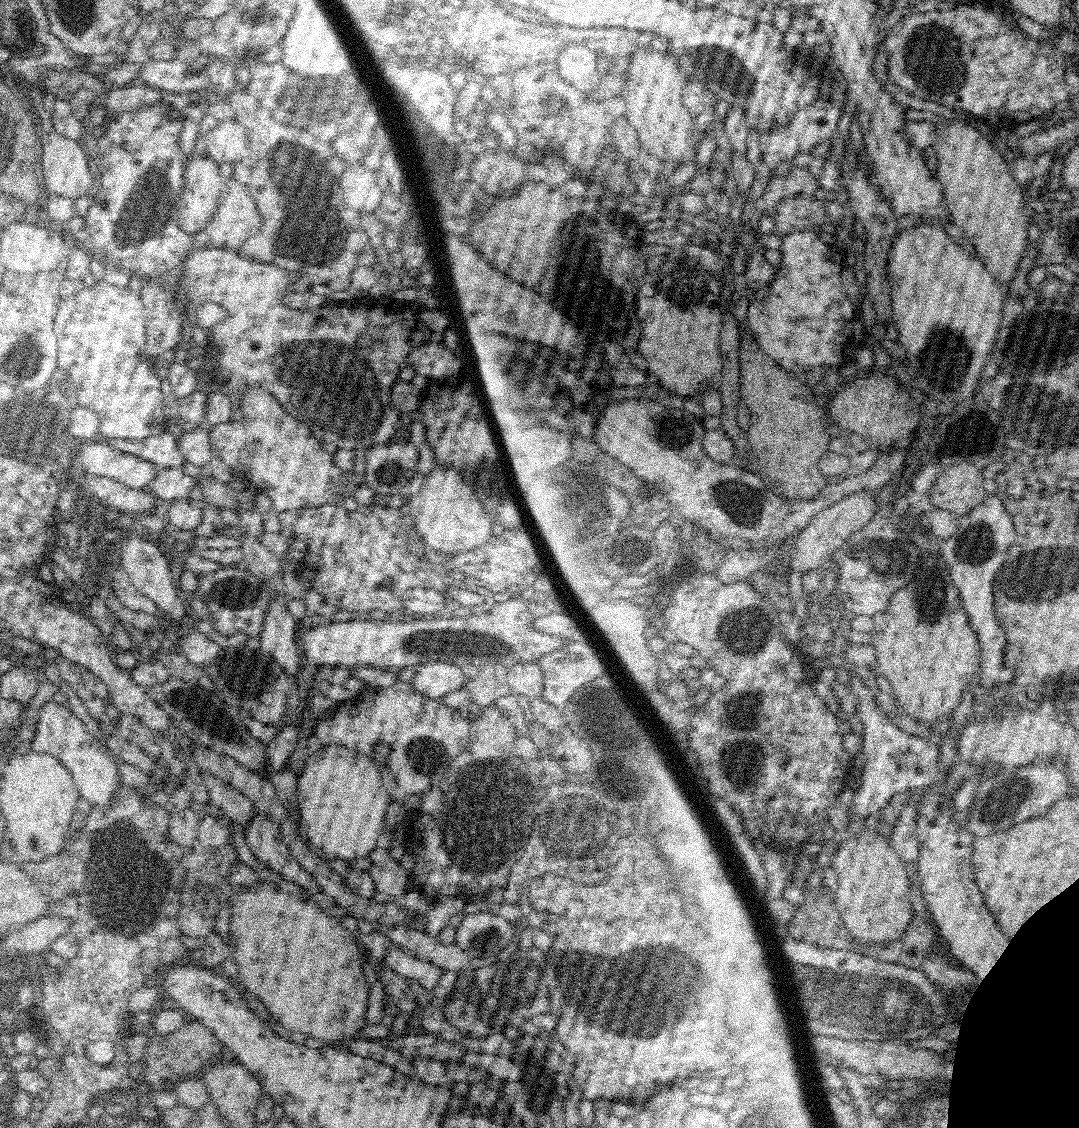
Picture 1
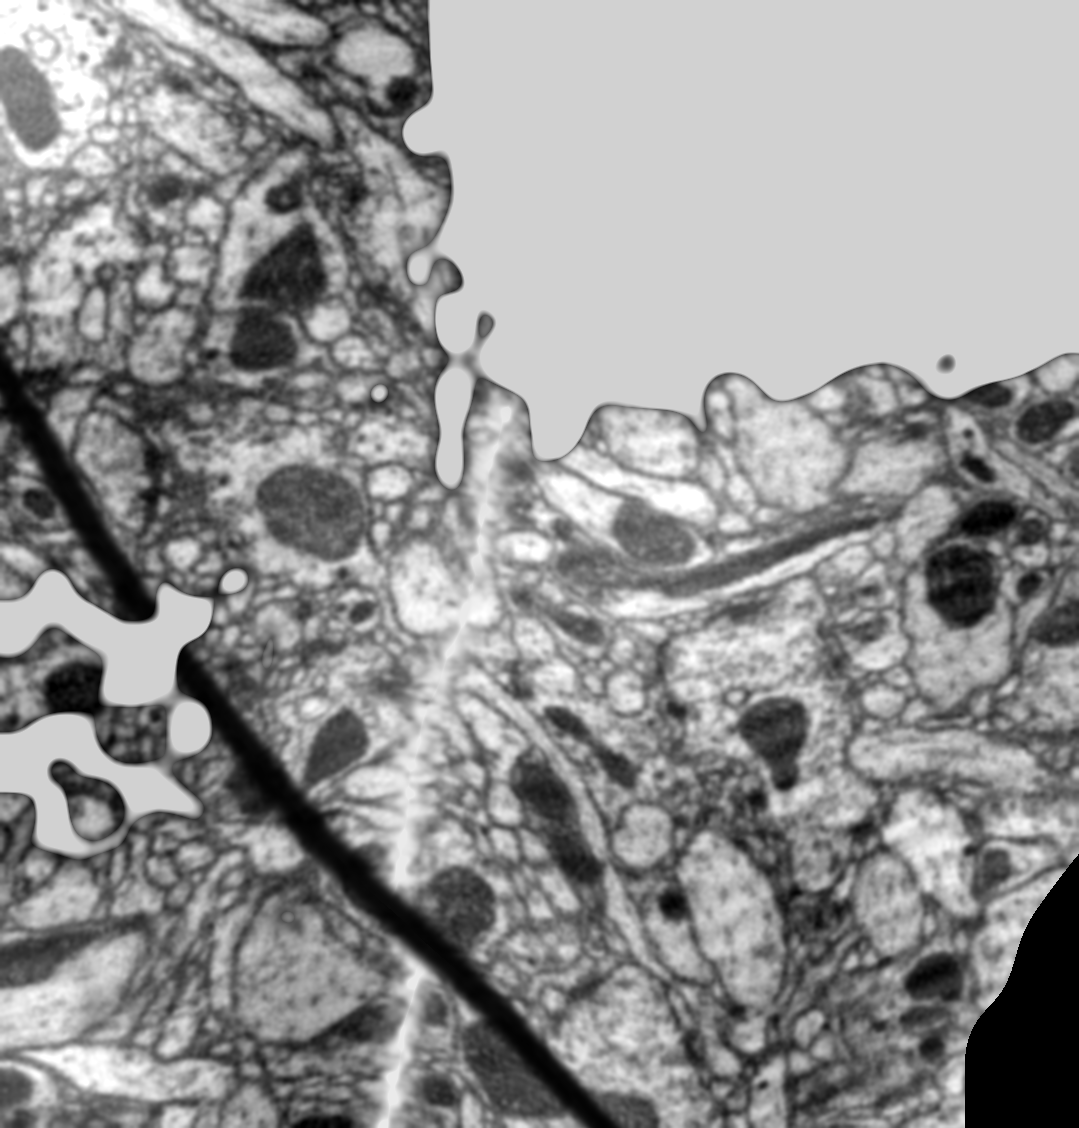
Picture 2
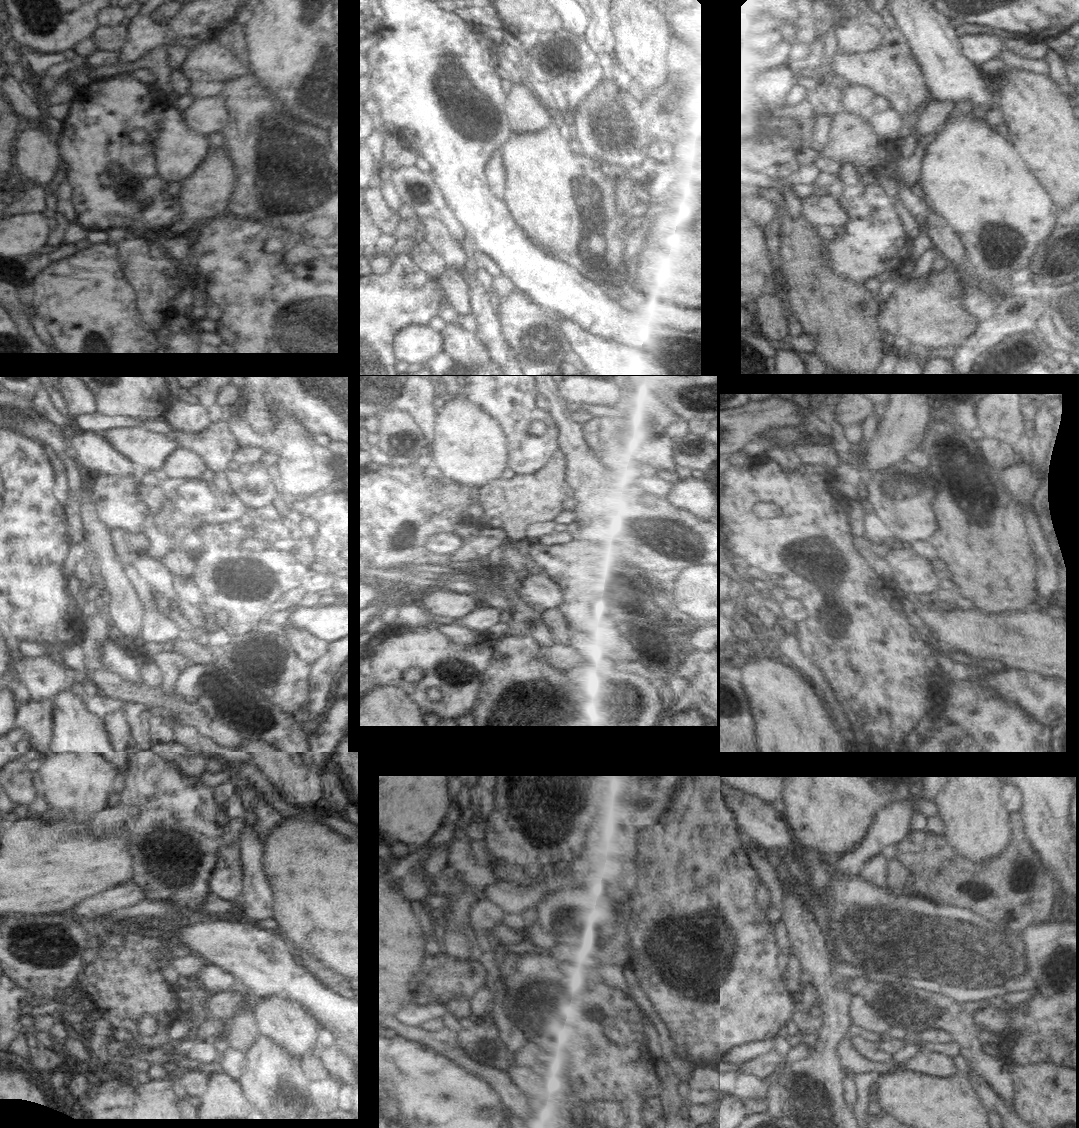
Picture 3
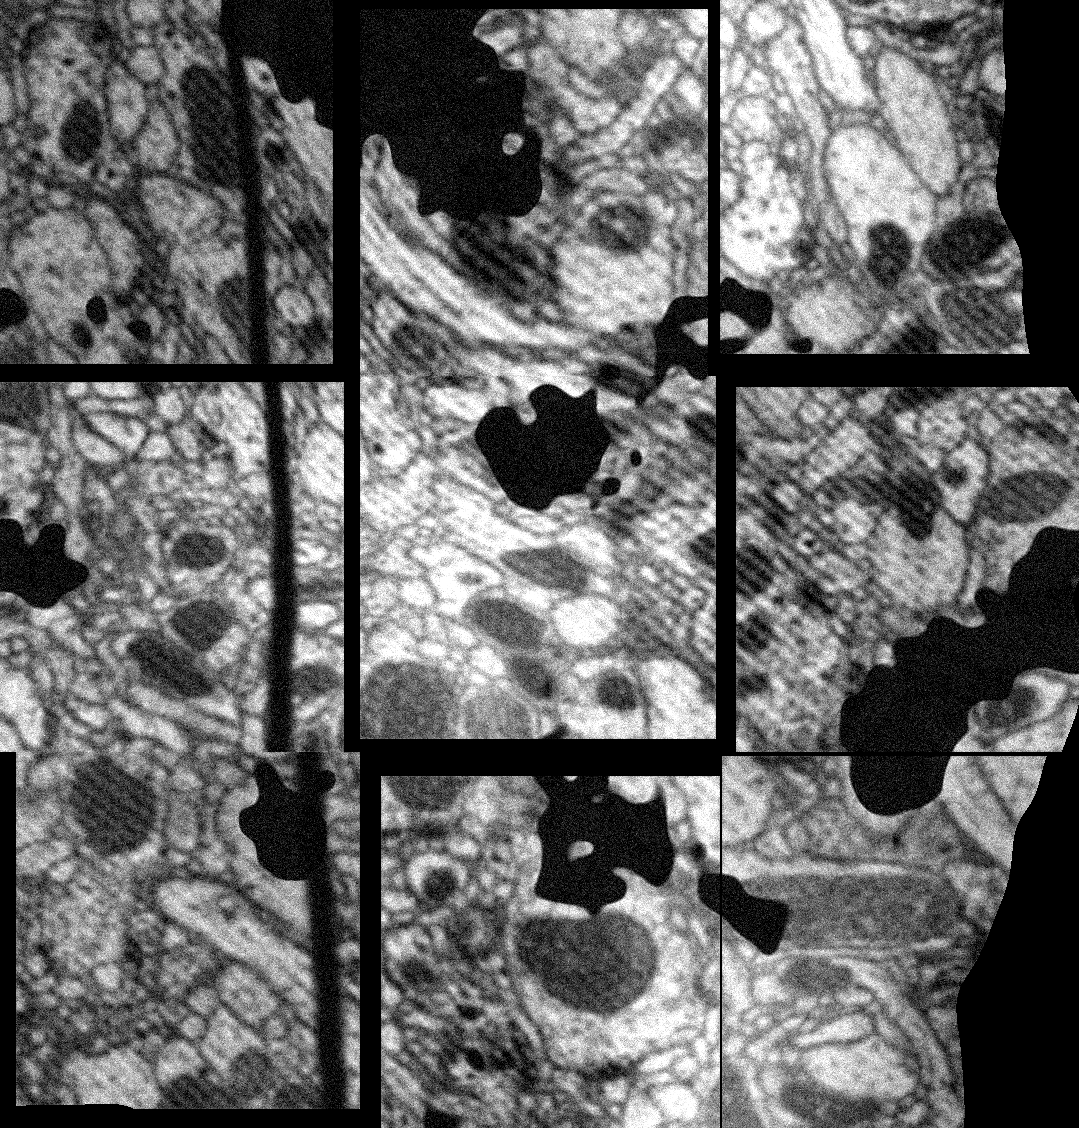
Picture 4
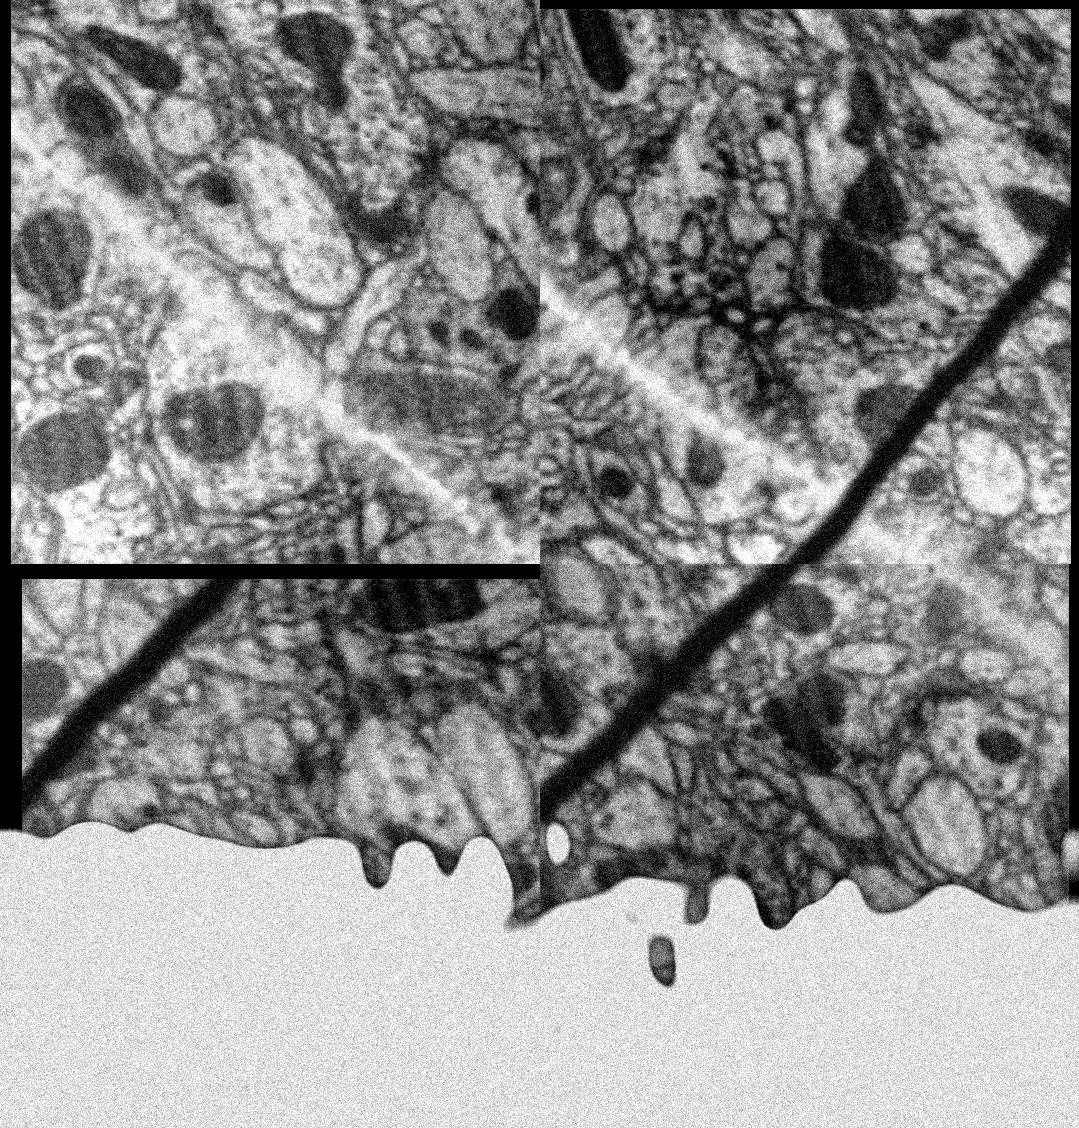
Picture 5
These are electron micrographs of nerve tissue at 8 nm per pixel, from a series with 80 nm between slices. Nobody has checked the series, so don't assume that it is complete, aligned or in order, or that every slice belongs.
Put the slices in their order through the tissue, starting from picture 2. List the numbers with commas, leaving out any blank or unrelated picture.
2, 5, 3, 4, 1

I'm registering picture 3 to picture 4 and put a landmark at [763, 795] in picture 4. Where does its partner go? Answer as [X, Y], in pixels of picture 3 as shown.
[870, 817]

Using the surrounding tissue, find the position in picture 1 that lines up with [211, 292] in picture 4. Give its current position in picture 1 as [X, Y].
[267, 354]

